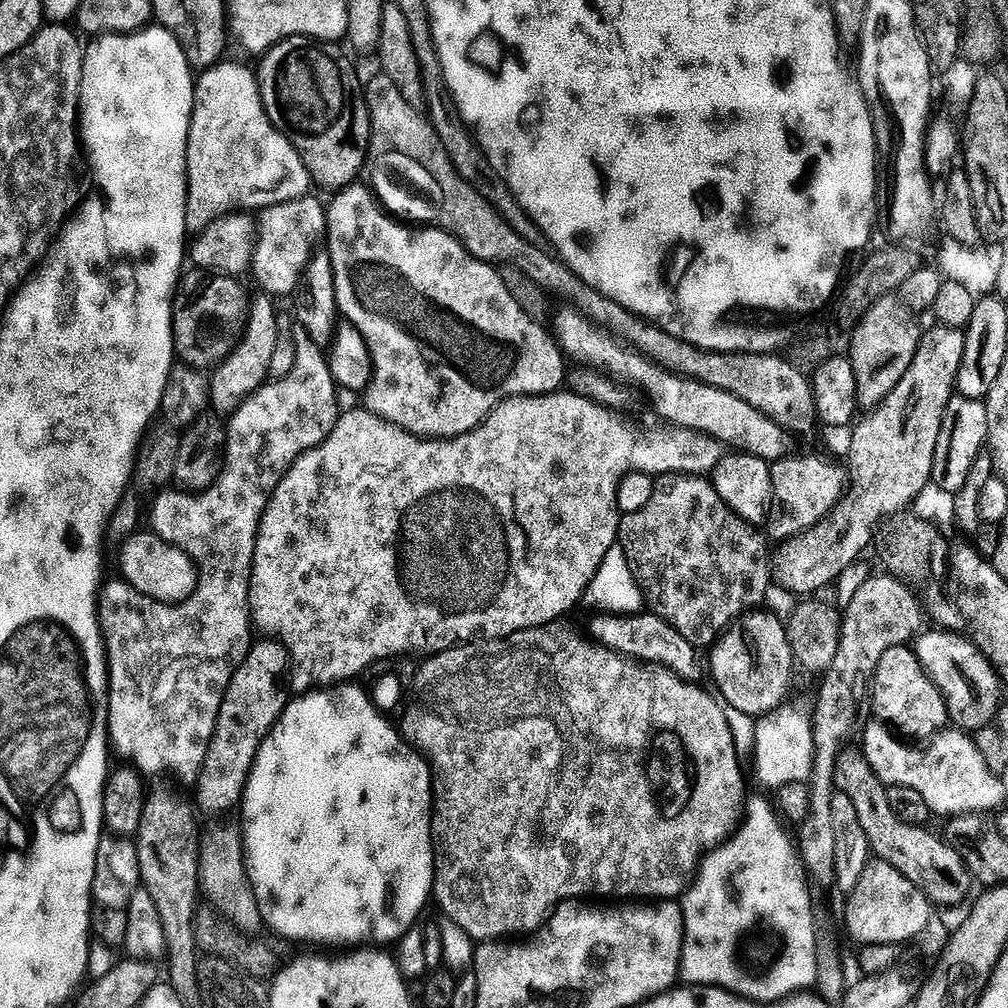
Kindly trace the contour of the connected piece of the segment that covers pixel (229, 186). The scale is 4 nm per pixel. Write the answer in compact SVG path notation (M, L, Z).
M217 63L204 77L195 81L196 107L188 131L188 226L203 230L220 216L248 214L253 210L274 209L275 206L298 199L313 191L312 175L306 170L298 150L270 122L260 97L260 82L255 71L238 64Z

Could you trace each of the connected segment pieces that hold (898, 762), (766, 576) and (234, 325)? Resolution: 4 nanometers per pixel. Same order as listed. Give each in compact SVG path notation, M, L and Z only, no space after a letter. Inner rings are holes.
M971 739L960 740L960 756L913 756L908 750L905 756L872 756L868 764L884 785L918 790L937 817L988 814L991 808L999 809L1004 800L1003 782L992 773Z
M664 484L664 488L660 488L660 492L653 490L653 497L650 502L642 508L628 515L621 515L620 518L620 535L618 537L618 546L626 554L630 570L634 574L634 578L638 582L638 586L644 595L644 602L647 611L651 615L657 616L674 630L678 632L686 640L693 645L697 650L711 649L718 640L730 628L737 618L744 616L759 609L760 604L768 596L768 586L770 587L770 552L767 552L752 535L753 529L736 528L736 532L732 532L732 524L728 524L728 520L724 520L724 524L716 524L716 520L712 520L712 516L708 516L708 512L716 512L716 508L708 508L708 504L723 504L723 498L716 500L718 493L714 496L700 496L700 500L696 500L696 496L692 496L692 500L688 500L688 492L672 492L672 488L668 488L668 484Z
M223 274L212 279L216 280L210 281L205 286L204 293L193 304L188 304L182 309L179 307L172 314L172 341L176 347L175 355L193 369L208 370L224 360L236 347L243 326L249 318L250 299L248 300L247 290L240 285L241 281Z

